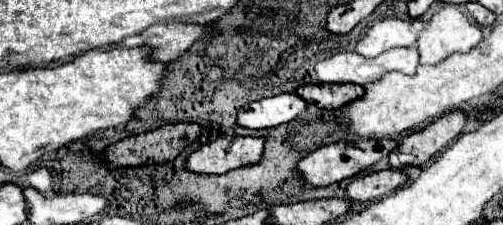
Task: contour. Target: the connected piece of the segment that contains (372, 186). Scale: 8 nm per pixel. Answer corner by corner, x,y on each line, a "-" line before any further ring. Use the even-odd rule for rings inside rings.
380,170
380,172
372,172
366,176
360,176
356,180
352,180
346,188
348,198
356,200
356,202
368,202
374,198
382,198
386,194
392,194
396,188
404,186
408,182
408,176
402,170

